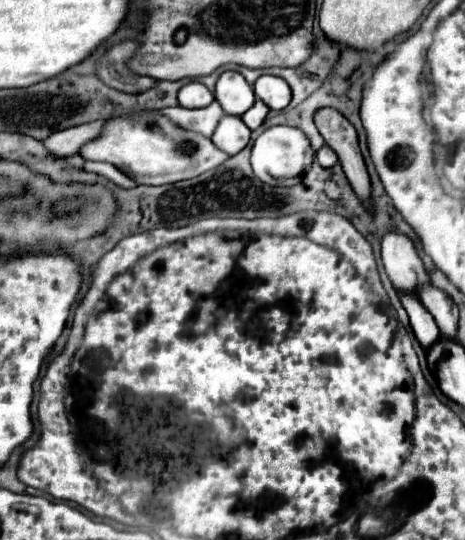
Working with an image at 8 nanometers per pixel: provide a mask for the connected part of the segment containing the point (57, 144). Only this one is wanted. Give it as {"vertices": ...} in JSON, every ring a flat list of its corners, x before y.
{"vertices":[[100,119,94,123,84,123,78,127,70,127,66,131,58,131,58,133,50,135,48,139,44,139,44,145,50,153,60,155,60,157,78,155,80,147,84,147,86,141,94,141,98,137,98,133,102,133,104,125,106,125,106,121]]}

